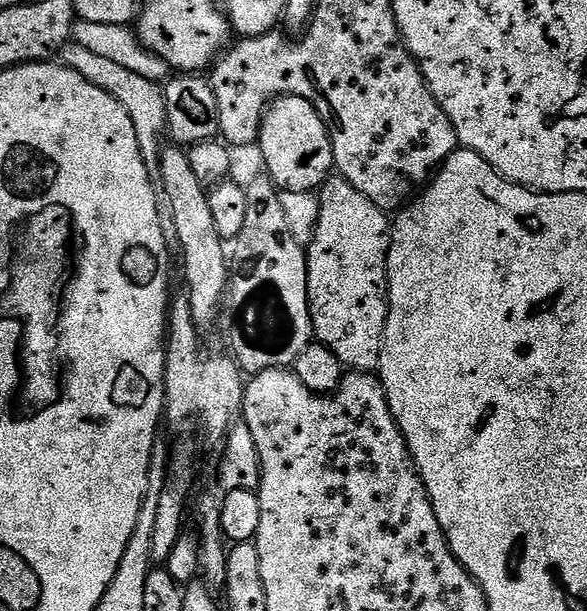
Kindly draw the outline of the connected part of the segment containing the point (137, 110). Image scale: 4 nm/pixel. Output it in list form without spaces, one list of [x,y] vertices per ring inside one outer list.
[[[72,42],[61,49],[59,56],[65,67],[83,74],[87,82],[107,90],[107,94],[111,94],[123,105],[135,126],[135,138],[139,138],[139,150],[143,154],[143,162],[150,177],[160,177],[163,147],[161,139],[166,139],[167,136],[167,102],[164,87],[147,78],[139,78],[139,74],[131,74],[131,70],[124,66],[118,66],[116,62],[110,62],[107,58],[99,58],[99,54],[91,54],[91,50],[83,50],[83,46]]]

